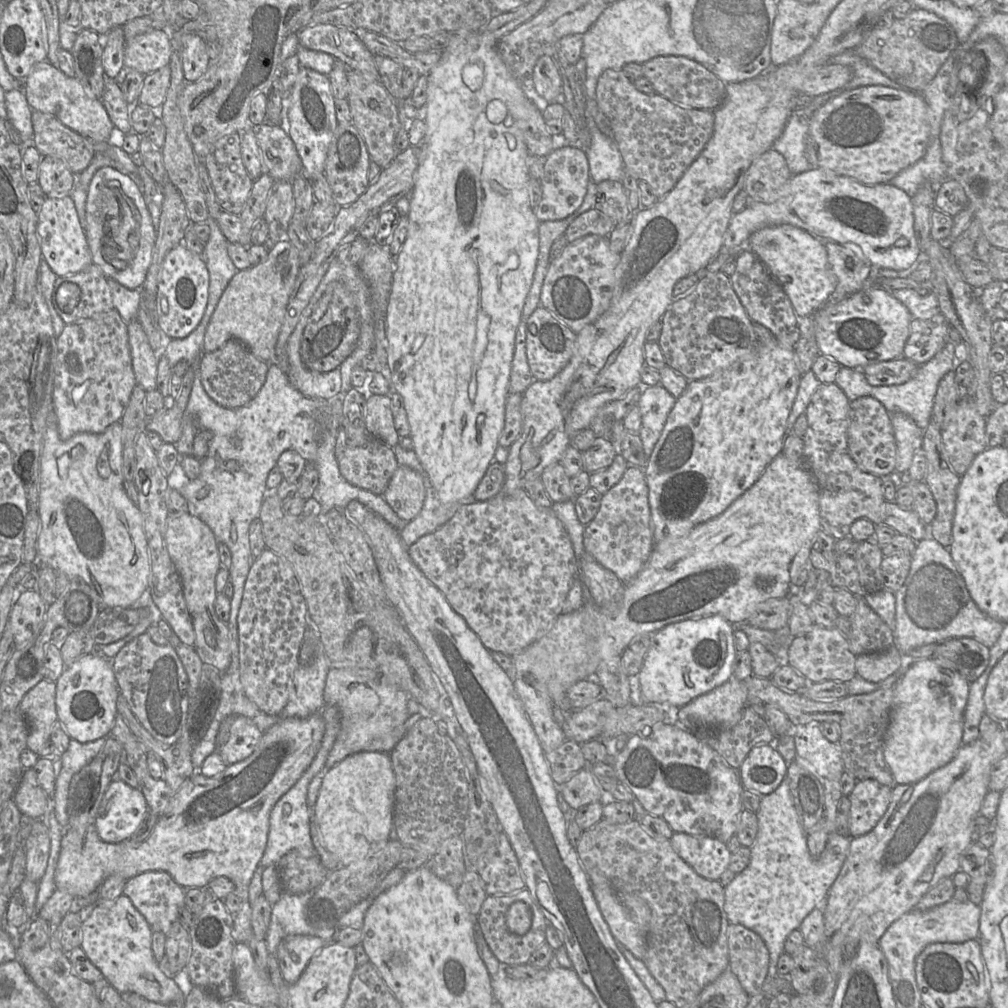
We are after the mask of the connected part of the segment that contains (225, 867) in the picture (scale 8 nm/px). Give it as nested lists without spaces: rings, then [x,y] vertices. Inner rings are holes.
[[[321,713],[307,718],[286,718],[264,731],[255,750],[242,761],[226,767],[213,777],[199,772],[190,776],[173,792],[164,812],[158,817],[147,839],[140,843],[125,840],[119,843],[104,842],[98,836],[95,825],[85,830],[64,828],[59,859],[55,871],[55,887],[74,897],[96,895],[102,882],[113,874],[129,879],[146,871],[167,872],[174,881],[185,889],[204,888],[215,877],[225,876],[235,885],[242,907],[234,915],[233,938],[246,942],[254,936],[251,925],[251,905],[248,901],[248,886],[254,871],[263,856],[269,832],[270,812],[275,803],[298,781],[312,762],[325,733],[325,722]]]

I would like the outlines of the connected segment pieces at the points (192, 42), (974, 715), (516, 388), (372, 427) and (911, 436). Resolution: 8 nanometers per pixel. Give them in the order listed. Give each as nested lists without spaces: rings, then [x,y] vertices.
[[[196,34],[183,35],[181,61],[185,82],[192,83],[200,80],[210,65],[206,41]]]
[[[991,669],[984,671],[981,676],[970,683],[968,700],[964,710],[964,725],[962,745],[968,745],[980,738],[979,725],[985,714],[984,691]]]
[[[521,321],[516,333],[515,352],[510,374],[509,394],[523,394],[534,381],[526,355],[526,336],[527,323],[526,321]]]
[[[372,395],[366,402],[365,424],[368,432],[386,445],[398,445],[399,435],[394,426],[389,395]]]
[[[889,412],[897,446],[895,471],[906,472],[915,452],[922,448],[923,431],[908,415],[901,412]]]

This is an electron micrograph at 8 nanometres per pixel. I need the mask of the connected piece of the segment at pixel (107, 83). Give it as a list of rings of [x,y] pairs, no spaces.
[[[104,73],[104,90],[101,101],[113,125],[124,134],[132,132],[129,104],[124,99],[121,88]]]

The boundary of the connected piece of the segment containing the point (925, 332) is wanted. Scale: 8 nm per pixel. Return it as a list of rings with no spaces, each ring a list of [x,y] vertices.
[[[942,313],[926,320],[912,318],[902,357],[923,365],[949,342],[950,327]]]

